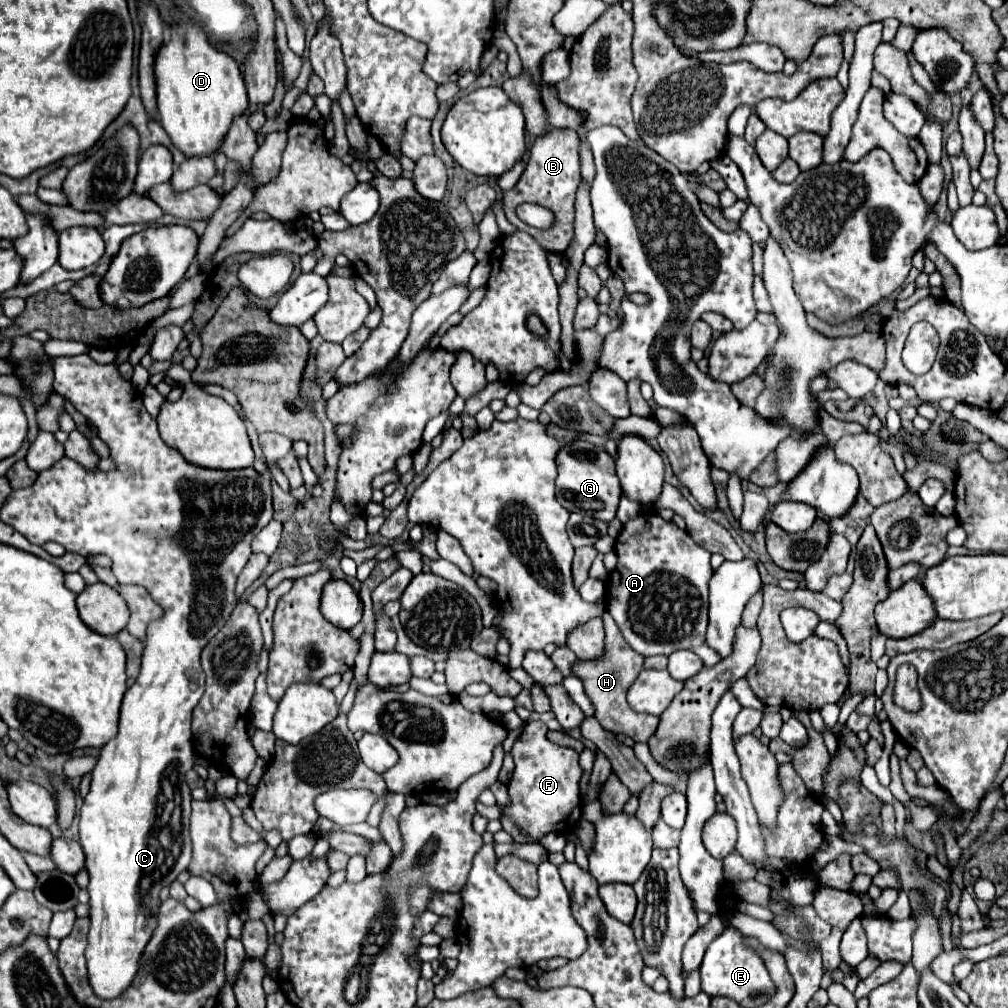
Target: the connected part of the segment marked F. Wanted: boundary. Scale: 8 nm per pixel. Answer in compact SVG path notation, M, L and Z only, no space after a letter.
M529 721L511 747L515 761L513 777L507 785L511 803L501 807L501 825L513 837L513 843L539 843L551 831L569 833L575 829L575 821L581 819L579 753L551 743L547 731L543 721Z

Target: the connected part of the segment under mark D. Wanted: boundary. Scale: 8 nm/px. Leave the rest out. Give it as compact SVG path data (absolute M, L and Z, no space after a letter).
M193 19L171 25L171 39L155 53L155 85L159 121L173 145L187 157L213 155L227 135L235 115L249 107L239 63L215 49Z

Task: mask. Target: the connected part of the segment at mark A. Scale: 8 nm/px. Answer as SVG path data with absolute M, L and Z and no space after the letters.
M647 511L647 515L639 515L637 519L631 519L623 525L623 531L617 537L615 553L619 557L617 569L607 579L607 591L605 591L605 607L607 613L615 619L617 627L621 629L627 643L641 653L643 657L651 655L671 655L679 649L691 649L697 653L707 667L713 667L721 661L721 655L711 649L705 641L707 631L707 587L709 579L713 575L709 557L705 549L701 549L687 531L679 529L673 521L663 521L657 513Z

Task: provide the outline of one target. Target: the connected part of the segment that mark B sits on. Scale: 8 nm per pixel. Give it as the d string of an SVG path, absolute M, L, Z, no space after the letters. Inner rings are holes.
M553 129L535 139L529 159L525 165L525 171L517 185L511 191L503 193L503 205L505 205L505 215L511 225L515 225L519 231L529 233L541 247L545 247L551 253L561 255L567 245L573 239L573 203L575 203L575 191L579 187L581 179L581 165L579 165L579 135L571 129ZM519 203L535 203L545 209L549 209L555 215L555 221L549 229L531 229L531 225L523 223L515 215L515 207Z

